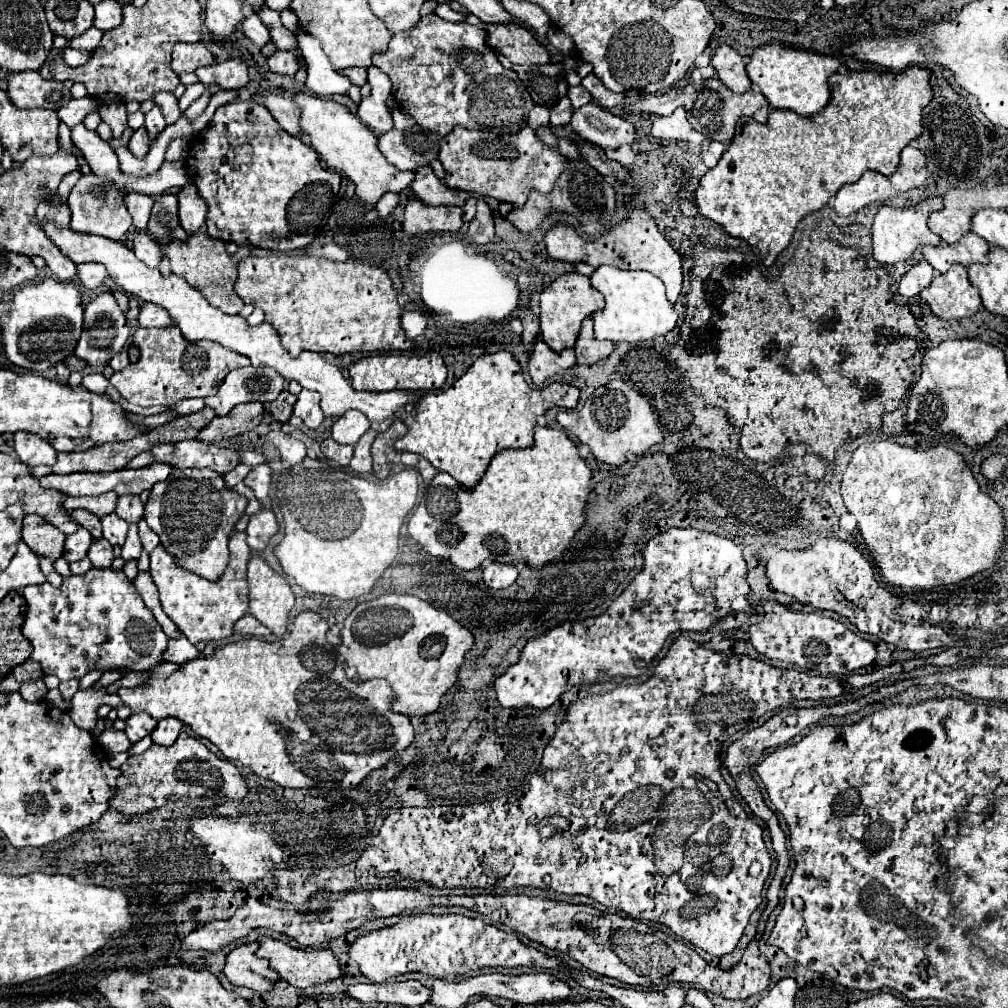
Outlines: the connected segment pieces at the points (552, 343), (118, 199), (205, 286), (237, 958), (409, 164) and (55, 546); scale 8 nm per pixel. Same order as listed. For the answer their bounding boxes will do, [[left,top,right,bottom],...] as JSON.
[[541,273,601,351],[67,175,131,241],[165,233,245,315],[223,943,279,991],[379,125,441,171],[23,515,65,561]]

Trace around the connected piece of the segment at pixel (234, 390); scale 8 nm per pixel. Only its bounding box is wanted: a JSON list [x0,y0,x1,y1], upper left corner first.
[205,367,285,415]

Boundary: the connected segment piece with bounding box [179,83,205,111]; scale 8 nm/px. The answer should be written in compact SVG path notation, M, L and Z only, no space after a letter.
M193 83L193 85L189 85L189 87L185 89L185 93L179 97L179 109L185 111L197 97L203 95L203 91L205 91L205 85L203 85L203 83Z

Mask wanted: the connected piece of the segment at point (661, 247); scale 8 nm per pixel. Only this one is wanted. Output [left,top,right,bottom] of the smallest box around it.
[545,207,683,303]

